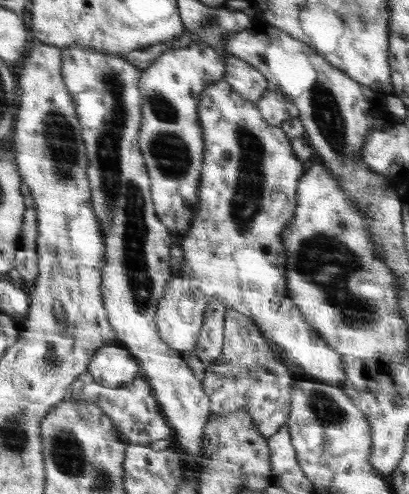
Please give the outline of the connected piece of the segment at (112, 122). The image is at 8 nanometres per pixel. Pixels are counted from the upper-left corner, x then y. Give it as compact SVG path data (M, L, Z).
M66 46L66 48L62 48L64 50L64 73L66 79L66 85L69 87L70 92L74 96L74 99L77 103L78 96L82 94L82 92L88 92L88 88L94 88L94 90L98 90L100 94L102 94L102 107L103 114L102 118L100 118L100 124L98 126L92 126L92 128L85 128L83 131L83 136L85 138L88 154L89 154L89 164L90 164L90 180L91 186L93 187L93 206L98 214L98 221L100 224L100 229L102 230L102 242L104 242L104 260L106 260L106 265L102 267L102 298L104 298L104 308L106 308L106 312L108 312L108 322L110 322L110 326L113 326L114 332L116 332L116 336L120 342L118 344L122 344L130 350L130 353L134 354L134 357L138 359L138 362L141 364L142 373L144 378L138 377L134 378L133 381L127 382L124 385L116 387L107 387L102 386L102 382L98 381L98 379L94 378L94 375L91 373L87 373L82 375L75 383L74 383L74 398L76 400L88 400L90 402L97 402L98 406L102 407L102 410L105 411L107 415L117 425L117 429L122 431L122 434L126 434L126 437L130 438L131 443L136 443L139 445L166 445L169 442L173 442L178 448L182 449L186 452L187 458L194 464L195 468L202 465L202 444L203 440L205 440L205 429L207 428L207 424L209 422L210 416L212 416L212 401L209 398L209 395L205 393L204 384L201 382L201 379L198 379L194 374L192 368L188 366L188 363L185 361L183 354L180 351L174 350L173 347L168 346L165 341L161 338L160 328L157 326L157 310L158 305L161 302L161 298L165 294L166 284L168 284L169 280L172 278L171 268L170 268L170 232L168 232L168 228L164 226L164 223L157 217L157 214L154 214L154 206L152 206L152 200L150 200L150 180L148 178L148 172L146 172L146 166L144 165L144 160L142 159L142 154L140 153L140 146L138 144L138 134L141 126L141 92L140 92L140 84L141 84L141 76L142 70L138 66L134 66L133 63L130 63L128 59L126 59L126 54L110 54L110 52L102 52L102 50L98 50L98 48L92 48L92 46Z

